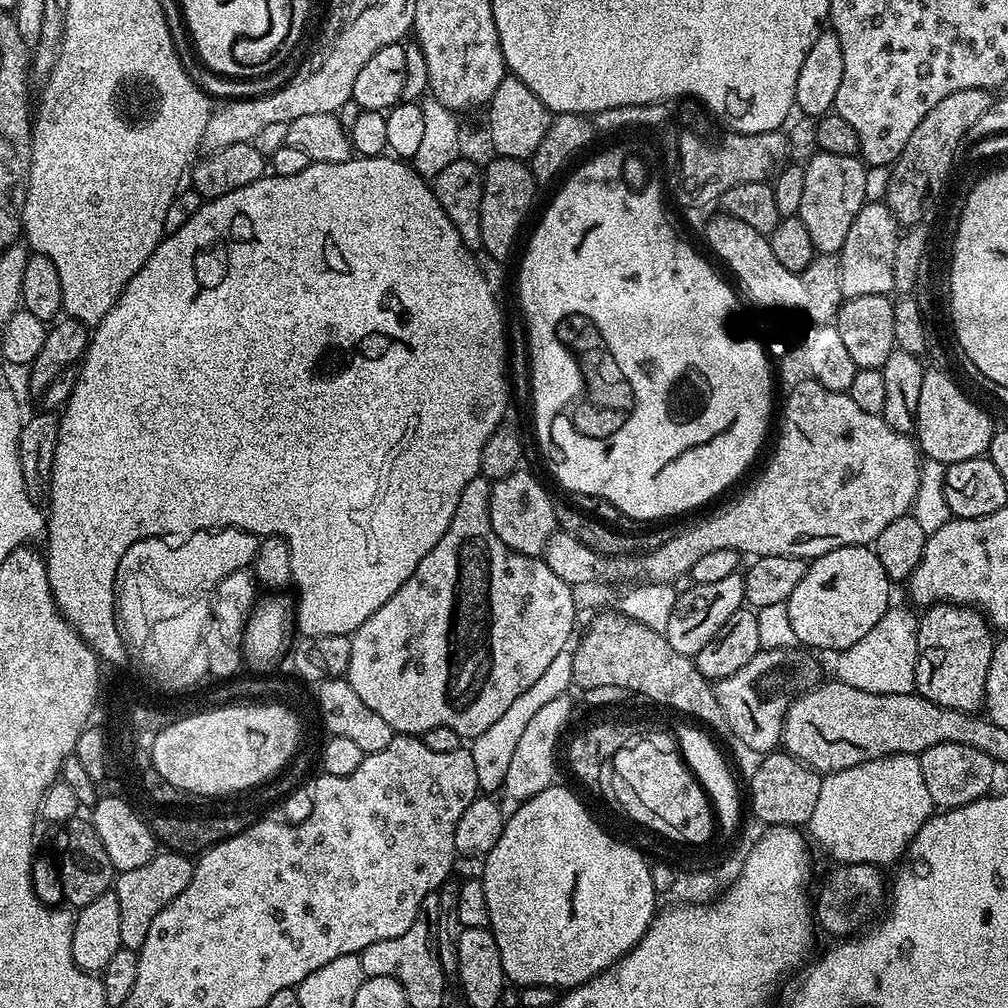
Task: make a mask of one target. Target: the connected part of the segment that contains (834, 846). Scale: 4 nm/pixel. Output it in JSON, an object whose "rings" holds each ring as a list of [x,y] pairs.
{"rings":[[[888,755],[883,756],[882,759],[871,760],[870,762],[859,763],[858,766],[847,767],[846,770],[840,770],[836,772],[825,773],[821,777],[817,805],[814,806],[814,811],[811,814],[811,818],[808,821],[806,828],[810,830],[809,837],[832,858],[836,859],[840,864],[852,864],[852,863],[870,863],[874,866],[881,868],[891,867],[899,861],[911,843],[913,837],[916,836],[918,830],[925,824],[934,812],[934,805],[930,798],[930,790],[926,787],[926,782],[923,781],[922,768],[920,759],[917,756],[912,755]]]}

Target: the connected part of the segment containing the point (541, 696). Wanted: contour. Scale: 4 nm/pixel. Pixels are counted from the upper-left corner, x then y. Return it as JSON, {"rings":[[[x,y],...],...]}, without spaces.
{"rings":[[[560,652],[558,658],[551,660],[545,672],[530,685],[530,690],[518,694],[518,698],[514,698],[514,703],[487,730],[482,730],[482,734],[474,737],[470,751],[474,758],[474,774],[478,774],[478,789],[481,793],[496,794],[503,789],[506,769],[510,766],[514,750],[518,746],[518,741],[522,739],[527,724],[533,720],[534,714],[538,714],[538,710],[542,710],[542,706],[548,705],[552,699],[569,695],[573,674],[572,652]]]}

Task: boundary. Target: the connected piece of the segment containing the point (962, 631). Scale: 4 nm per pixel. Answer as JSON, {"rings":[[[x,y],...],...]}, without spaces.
{"rings":[[[937,602],[923,612],[916,626],[915,695],[950,710],[979,713],[984,706],[986,674],[994,647],[994,636],[984,613],[971,606],[947,602]]]}

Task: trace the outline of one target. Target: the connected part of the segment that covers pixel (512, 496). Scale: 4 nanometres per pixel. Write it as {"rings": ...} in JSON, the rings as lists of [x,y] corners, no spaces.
{"rings":[[[524,468],[516,469],[505,479],[491,483],[490,522],[494,528],[494,534],[498,534],[498,538],[502,538],[506,546],[510,546],[510,550],[523,556],[540,556],[548,536],[558,528],[556,504],[539,480],[525,470]]]}

